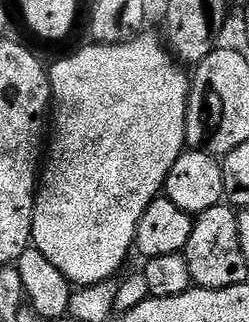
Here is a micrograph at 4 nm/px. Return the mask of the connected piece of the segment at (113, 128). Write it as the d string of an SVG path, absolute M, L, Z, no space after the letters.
M141 33L131 38L129 42L113 46L88 44L85 50L80 50L77 54L70 55L69 58L58 59L48 70L48 79L52 89L50 122L51 125L52 122L56 125L56 131L53 134L51 131L50 141L46 146L46 161L42 166L42 177L38 182L36 207L32 213L31 245L38 252L42 252L42 256L46 256L46 260L50 260L50 264L54 264L54 268L58 268L58 272L62 272L62 276L66 276L66 280L76 288L93 286L117 277L115 274L123 268L128 253L136 246L138 224L146 208L150 208L150 204L161 197L170 168L174 168L174 164L186 150L186 108L188 107L190 78L185 67L172 57L172 51L167 45L157 35L156 39L154 35L148 33Z

